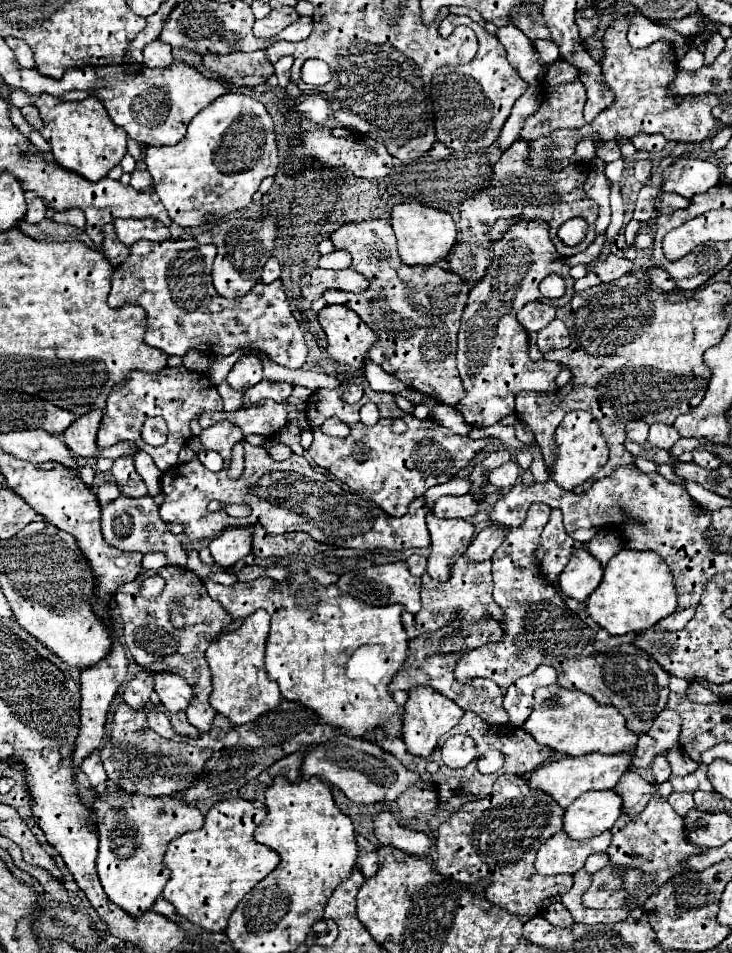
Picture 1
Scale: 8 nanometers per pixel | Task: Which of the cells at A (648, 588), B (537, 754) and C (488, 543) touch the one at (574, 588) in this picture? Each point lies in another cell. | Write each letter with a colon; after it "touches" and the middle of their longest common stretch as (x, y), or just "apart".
A: touches (597, 586)
B: apart
C: apart

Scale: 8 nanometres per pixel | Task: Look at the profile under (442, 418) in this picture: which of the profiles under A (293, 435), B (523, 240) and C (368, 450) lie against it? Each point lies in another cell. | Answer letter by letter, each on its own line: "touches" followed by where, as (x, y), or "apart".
A: apart
B: touches (462, 417)
C: touches (448, 427)

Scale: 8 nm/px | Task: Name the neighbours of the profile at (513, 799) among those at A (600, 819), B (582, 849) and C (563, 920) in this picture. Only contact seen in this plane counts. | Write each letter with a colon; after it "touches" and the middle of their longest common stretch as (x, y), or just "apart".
A: touches (562, 818)
B: touches (535, 858)
C: touches (549, 905)

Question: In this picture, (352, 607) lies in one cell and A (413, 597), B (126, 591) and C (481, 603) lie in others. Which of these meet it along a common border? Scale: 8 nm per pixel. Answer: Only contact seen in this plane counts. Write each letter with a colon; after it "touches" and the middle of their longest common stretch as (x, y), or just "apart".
A: touches (367, 602)
B: touches (216, 600)
C: touches (404, 625)

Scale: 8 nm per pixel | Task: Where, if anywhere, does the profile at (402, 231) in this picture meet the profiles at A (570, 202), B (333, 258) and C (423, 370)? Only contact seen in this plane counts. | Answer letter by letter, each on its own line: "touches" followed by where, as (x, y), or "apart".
A: touches (455, 244)
B: apart
C: touches (399, 254)

